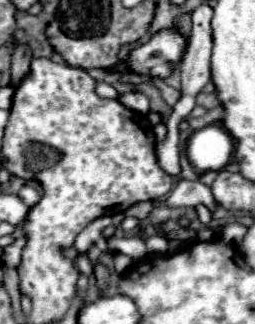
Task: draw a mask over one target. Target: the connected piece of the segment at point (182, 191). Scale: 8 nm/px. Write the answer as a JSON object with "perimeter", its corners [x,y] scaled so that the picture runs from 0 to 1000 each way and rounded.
{"perimeter":[[[698,559],[690,577],[667,590],[667,608],[651,614],[659,639],[776,639],[808,633],[831,657],[847,645],[847,620],[824,596],[824,577],[808,577],[784,559]]]}

